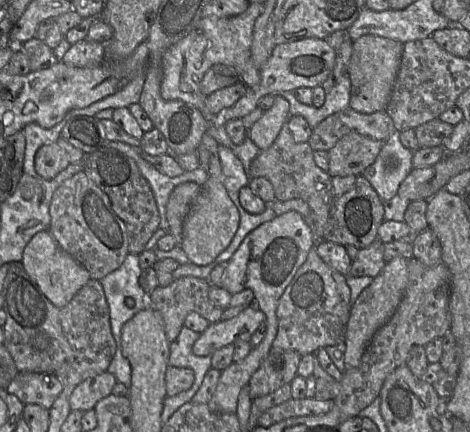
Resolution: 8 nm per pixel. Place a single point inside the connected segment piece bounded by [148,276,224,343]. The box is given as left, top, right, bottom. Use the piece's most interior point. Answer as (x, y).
(184, 295)

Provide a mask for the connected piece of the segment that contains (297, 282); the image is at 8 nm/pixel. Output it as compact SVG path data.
M314 246L279 299L276 310L278 329L271 351L293 350L307 355L343 342L350 310L346 276L328 266Z

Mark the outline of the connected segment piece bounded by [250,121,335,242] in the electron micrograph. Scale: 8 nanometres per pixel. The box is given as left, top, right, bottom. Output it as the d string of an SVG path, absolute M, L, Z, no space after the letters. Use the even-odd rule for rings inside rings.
M288 121L282 126L273 144L268 149L261 150L253 159L250 164L250 177L268 179L274 188L276 200L302 199L305 201L312 211L313 231L317 242L322 240L330 207L335 198L332 177L316 165L313 150L307 142L294 141Z

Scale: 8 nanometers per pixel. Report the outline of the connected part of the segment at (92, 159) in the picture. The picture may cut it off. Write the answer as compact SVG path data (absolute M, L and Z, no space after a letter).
M103 146L92 153L85 154L84 171L104 192L113 211L124 222L129 253L141 254L149 239L159 229L160 215L152 189L135 161L116 149Z

